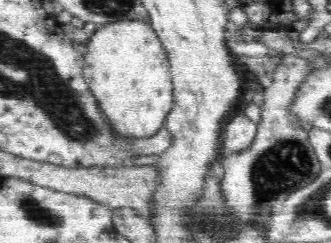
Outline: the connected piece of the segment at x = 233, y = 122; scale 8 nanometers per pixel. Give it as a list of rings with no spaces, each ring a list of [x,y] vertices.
[[[235,112],[224,124],[221,136],[222,157],[248,148],[257,134],[257,124],[245,115]]]

